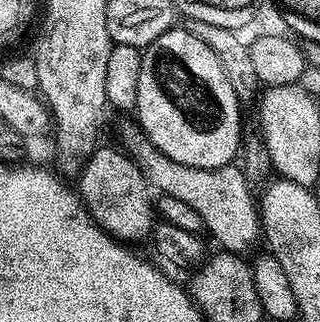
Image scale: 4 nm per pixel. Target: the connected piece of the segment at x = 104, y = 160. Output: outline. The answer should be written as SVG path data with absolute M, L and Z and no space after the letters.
M98 147L91 156L85 158L81 171L81 200L89 208L89 214L96 219L97 224L127 243L137 243L133 241L148 233L150 236L155 225L155 201L141 168L128 152L120 153L117 149Z

